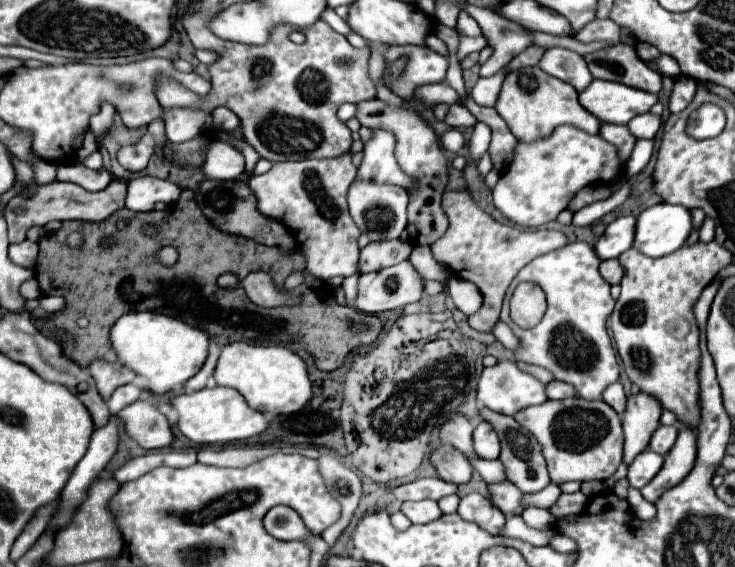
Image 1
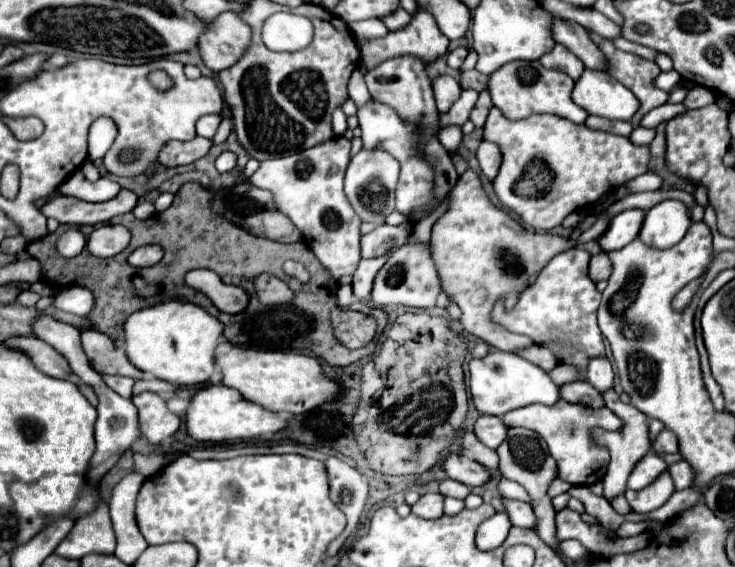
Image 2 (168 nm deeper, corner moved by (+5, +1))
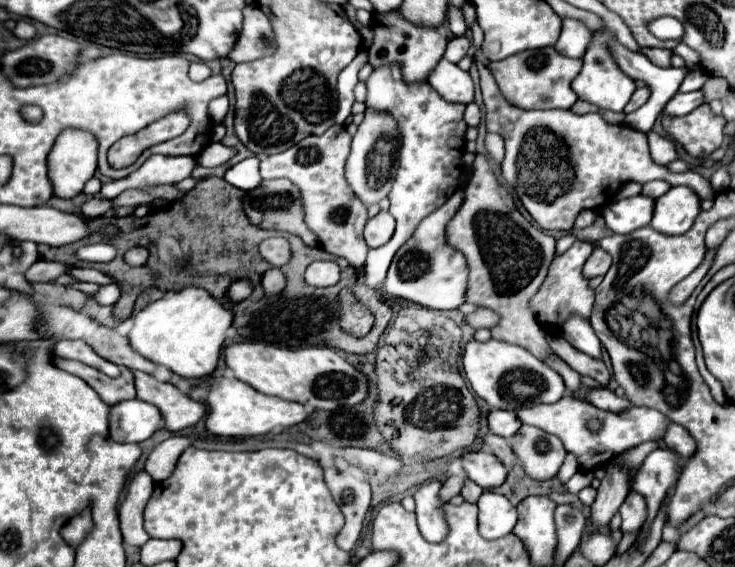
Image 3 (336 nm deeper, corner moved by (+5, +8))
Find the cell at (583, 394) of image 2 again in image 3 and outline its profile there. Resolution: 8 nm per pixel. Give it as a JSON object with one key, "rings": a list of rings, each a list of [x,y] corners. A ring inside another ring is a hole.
{"rings":[[[594,388],[588,394],[588,402],[594,404],[600,410],[608,410],[608,412],[624,412],[632,406],[632,402],[628,402],[626,398],[618,398],[614,392],[606,390],[606,388]]]}

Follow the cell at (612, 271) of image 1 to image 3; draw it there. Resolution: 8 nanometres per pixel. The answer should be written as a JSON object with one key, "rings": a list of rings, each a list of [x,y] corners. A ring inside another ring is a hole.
{"rings":[[[594,248],[594,252],[590,254],[590,258],[584,264],[584,276],[586,278],[594,278],[594,276],[604,276],[610,268],[610,254],[604,252],[602,248]]]}

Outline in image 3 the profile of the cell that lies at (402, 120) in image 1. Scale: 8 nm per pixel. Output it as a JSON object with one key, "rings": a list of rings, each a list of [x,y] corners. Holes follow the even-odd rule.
{"rings":[[[392,10],[392,12],[386,12],[386,14],[372,12],[370,28],[374,32],[374,40],[368,48],[368,62],[374,68],[390,64],[390,62],[398,62],[402,66],[404,80],[408,80],[408,82],[428,80],[428,74],[436,66],[436,62],[444,56],[444,50],[446,50],[446,44],[448,44],[448,38],[444,36],[444,32],[440,28],[416,26],[416,24],[408,22],[400,14],[400,10]]]}

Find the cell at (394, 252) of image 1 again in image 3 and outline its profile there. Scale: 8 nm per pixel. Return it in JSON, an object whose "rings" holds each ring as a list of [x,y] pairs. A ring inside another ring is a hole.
{"rings":[[[378,212],[374,218],[368,220],[364,230],[364,238],[370,248],[384,246],[392,238],[392,234],[394,234],[394,218],[390,212]]]}

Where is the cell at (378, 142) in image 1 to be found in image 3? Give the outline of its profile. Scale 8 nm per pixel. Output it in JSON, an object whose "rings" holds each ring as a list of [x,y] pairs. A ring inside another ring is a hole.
{"rings":[[[388,64],[384,68],[374,68],[374,72],[370,74],[370,78],[366,80],[368,86],[368,98],[366,98],[366,106],[376,108],[376,110],[388,110],[392,112],[392,116],[398,120],[400,124],[400,132],[402,136],[402,144],[400,145],[400,158],[398,158],[398,169],[396,178],[390,190],[390,214],[396,218],[396,232],[392,236],[392,240],[376,250],[368,252],[366,258],[366,286],[378,288],[388,272],[388,266],[396,254],[396,250],[414,234],[414,230],[418,228],[418,224],[436,208],[440,208],[458,188],[458,180],[462,176],[462,154],[464,154],[464,134],[466,134],[466,122],[462,120],[464,116],[464,104],[454,104],[444,100],[428,82],[420,82],[420,84],[406,84],[404,76],[400,74],[400,64]]]}

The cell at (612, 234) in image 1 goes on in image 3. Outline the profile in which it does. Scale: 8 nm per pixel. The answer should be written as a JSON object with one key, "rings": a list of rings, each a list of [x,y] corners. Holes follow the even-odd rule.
{"rings":[[[638,194],[624,200],[612,200],[600,210],[600,214],[612,232],[630,234],[650,224],[654,214],[654,198]]]}

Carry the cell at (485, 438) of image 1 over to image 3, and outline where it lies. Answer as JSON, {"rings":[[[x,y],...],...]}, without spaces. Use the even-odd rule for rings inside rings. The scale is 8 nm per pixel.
{"rings":[[[492,410],[488,414],[488,426],[492,434],[504,436],[504,438],[512,438],[514,432],[520,430],[522,422],[516,416],[516,412],[508,412],[508,410]]]}

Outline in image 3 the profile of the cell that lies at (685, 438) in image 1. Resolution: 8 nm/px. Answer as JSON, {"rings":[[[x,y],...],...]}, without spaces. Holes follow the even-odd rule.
{"rings":[[[630,492],[620,508],[620,516],[622,516],[622,526],[620,526],[622,534],[638,532],[646,520],[644,498],[638,492]]]}

